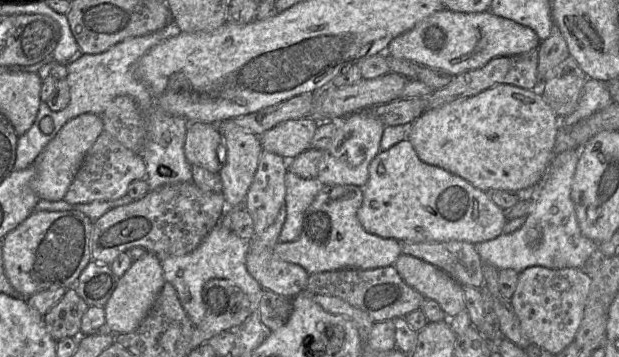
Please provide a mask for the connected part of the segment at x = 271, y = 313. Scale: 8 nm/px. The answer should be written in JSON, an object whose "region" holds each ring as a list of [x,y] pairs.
{"region":[[[263,289],[259,301],[260,319],[268,331],[284,326],[293,311],[293,298]]]}

